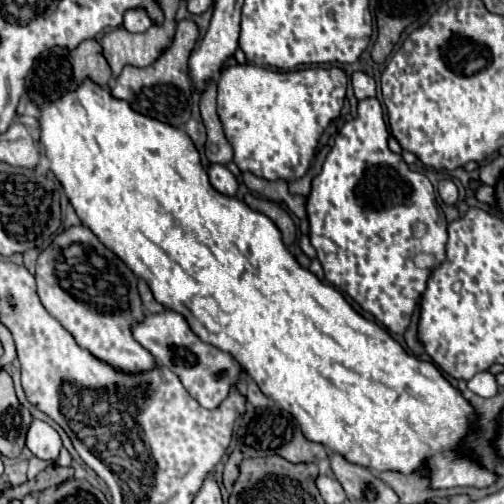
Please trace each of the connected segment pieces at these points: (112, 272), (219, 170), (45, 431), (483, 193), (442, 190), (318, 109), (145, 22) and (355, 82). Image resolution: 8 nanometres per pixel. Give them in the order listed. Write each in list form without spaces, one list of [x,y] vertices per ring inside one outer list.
[[[79,225],[57,235],[53,245],[39,255],[35,279],[37,279],[37,293],[43,307],[73,335],[75,343],[81,349],[87,349],[93,357],[107,363],[119,373],[139,375],[155,369],[157,365],[155,357],[145,347],[141,347],[131,333],[131,329],[139,325],[145,317],[145,309],[137,291],[139,277],[113,251],[109,251],[103,243],[99,243],[99,239],[91,233],[91,229]]]
[[[211,165],[211,167],[209,167],[209,181],[211,181],[211,185],[213,185],[219,193],[223,193],[223,195],[233,197],[233,195],[237,193],[237,179],[235,179],[233,173],[231,173],[227,167],[223,167],[223,165]]]
[[[33,419],[27,429],[27,447],[35,457],[49,461],[59,457],[61,439],[51,425],[47,425],[45,421]]]
[[[481,185],[475,193],[475,198],[486,204],[492,204],[495,202],[495,192],[494,188],[487,185]]]
[[[451,179],[441,181],[437,191],[439,191],[439,197],[443,199],[443,203],[447,203],[447,205],[455,205],[457,203],[457,185]]]
[[[257,65],[225,67],[217,81],[217,113],[223,123],[225,137],[233,147],[233,161],[237,163],[237,167],[269,181],[295,181],[303,177],[311,165],[321,133],[341,113],[345,89],[347,77],[339,67],[315,67],[299,71],[273,71]]]
[[[127,11],[123,27],[131,33],[141,33],[141,31],[147,31],[151,27],[151,19],[147,17],[145,11]]]
[[[355,71],[351,75],[351,85],[353,85],[353,93],[357,99],[367,99],[367,97],[375,97],[375,79],[361,73],[361,71]]]

